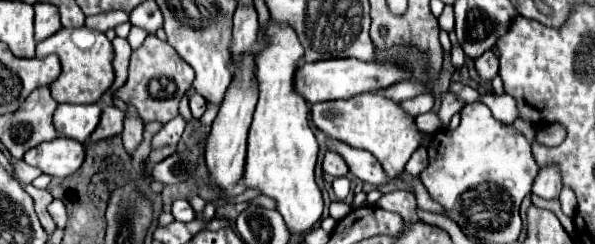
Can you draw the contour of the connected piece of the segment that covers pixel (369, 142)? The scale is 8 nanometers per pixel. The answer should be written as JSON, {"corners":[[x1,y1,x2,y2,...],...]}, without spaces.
{"corners":[[360,93,346,101,314,103,310,117,314,125,330,139,348,143,356,149,366,149,374,157,378,157,384,171,392,175,392,179,404,169,410,155,422,145,422,137,414,125,414,117,406,115,398,103,384,99,378,93]]}

